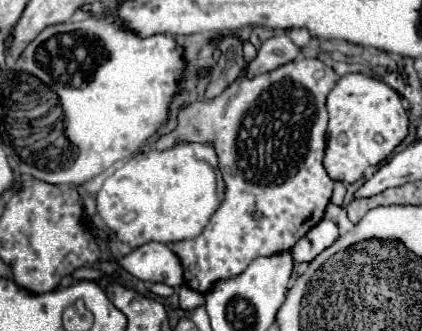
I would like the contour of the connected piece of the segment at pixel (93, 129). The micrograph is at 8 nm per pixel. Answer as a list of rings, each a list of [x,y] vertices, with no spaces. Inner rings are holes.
[[[92,16],[82,22],[48,26],[16,60],[16,72],[32,72],[32,76],[40,76],[40,80],[52,86],[56,96],[60,96],[60,106],[64,108],[64,134],[76,148],[76,164],[60,168],[60,172],[44,172],[40,166],[20,166],[20,172],[34,174],[50,184],[72,182],[80,186],[106,172],[116,162],[132,156],[138,146],[144,144],[166,122],[168,104],[176,92],[178,70],[182,68],[184,60],[180,50],[176,50],[172,36],[156,34],[150,38],[140,38],[130,30],[122,30],[112,16]]]

